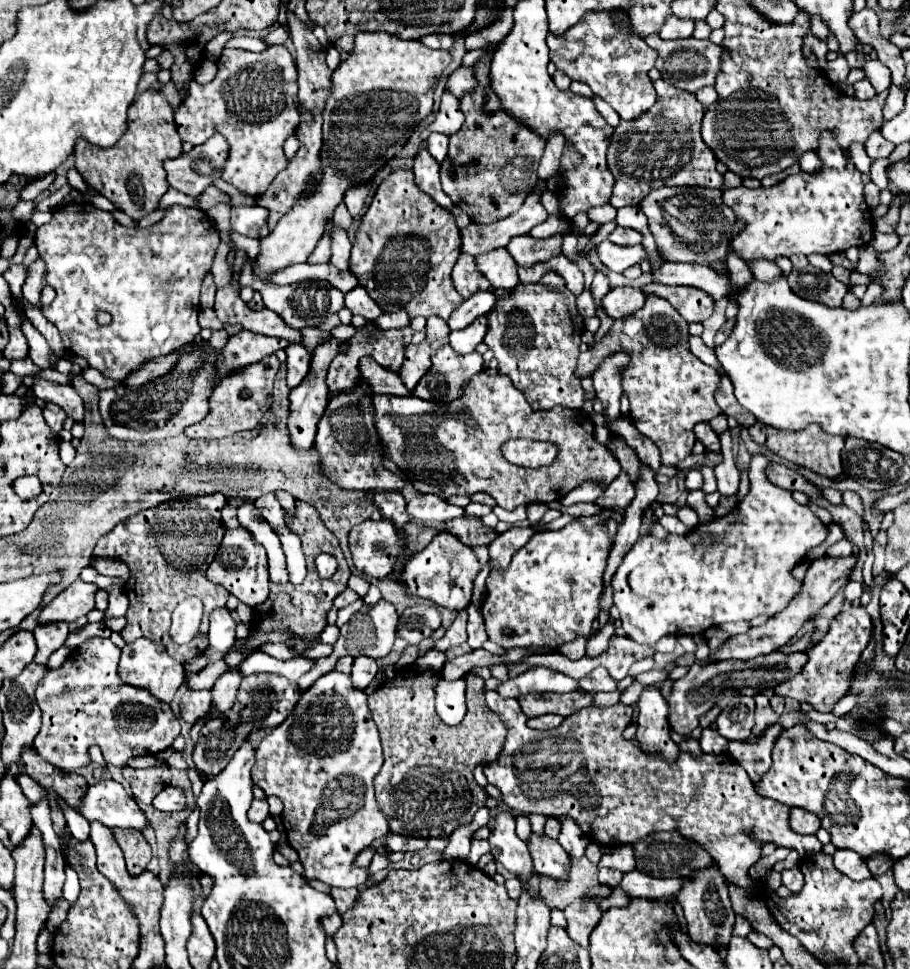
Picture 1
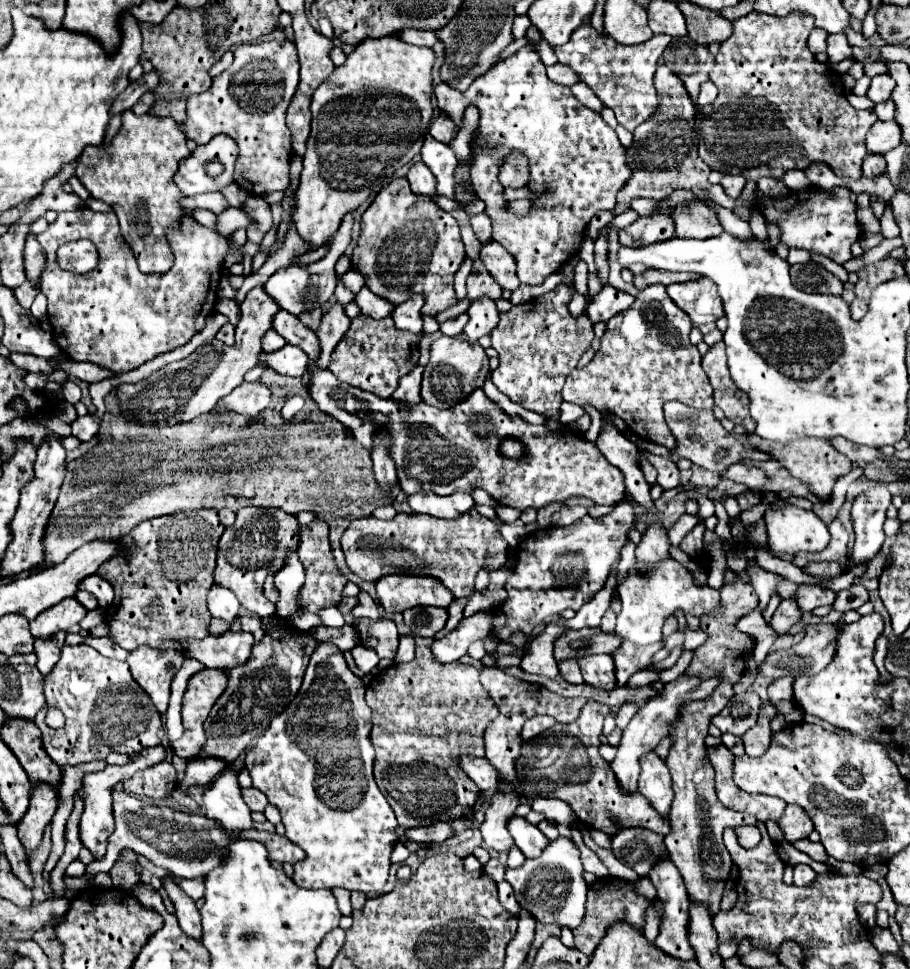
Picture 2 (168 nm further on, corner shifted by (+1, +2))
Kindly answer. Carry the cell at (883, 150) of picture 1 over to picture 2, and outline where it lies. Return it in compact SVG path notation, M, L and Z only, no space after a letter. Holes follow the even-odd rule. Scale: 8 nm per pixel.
M866 156L864 164L862 164L862 170L864 170L866 178L874 178L874 176L882 174L886 170L884 156Z

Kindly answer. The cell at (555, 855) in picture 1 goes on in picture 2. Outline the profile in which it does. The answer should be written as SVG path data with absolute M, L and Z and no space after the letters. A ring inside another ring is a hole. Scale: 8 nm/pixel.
M512 816L512 820L508 822L508 830L526 858L540 856L540 852L544 852L544 848L548 846L548 838L526 818Z

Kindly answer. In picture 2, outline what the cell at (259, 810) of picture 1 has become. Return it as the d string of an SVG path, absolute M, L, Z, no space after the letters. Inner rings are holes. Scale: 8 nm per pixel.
M242 788L242 796L244 796L244 800L246 800L246 804L248 804L248 808L252 812L264 812L268 800L266 800L266 796L260 790L256 790L256 788Z

